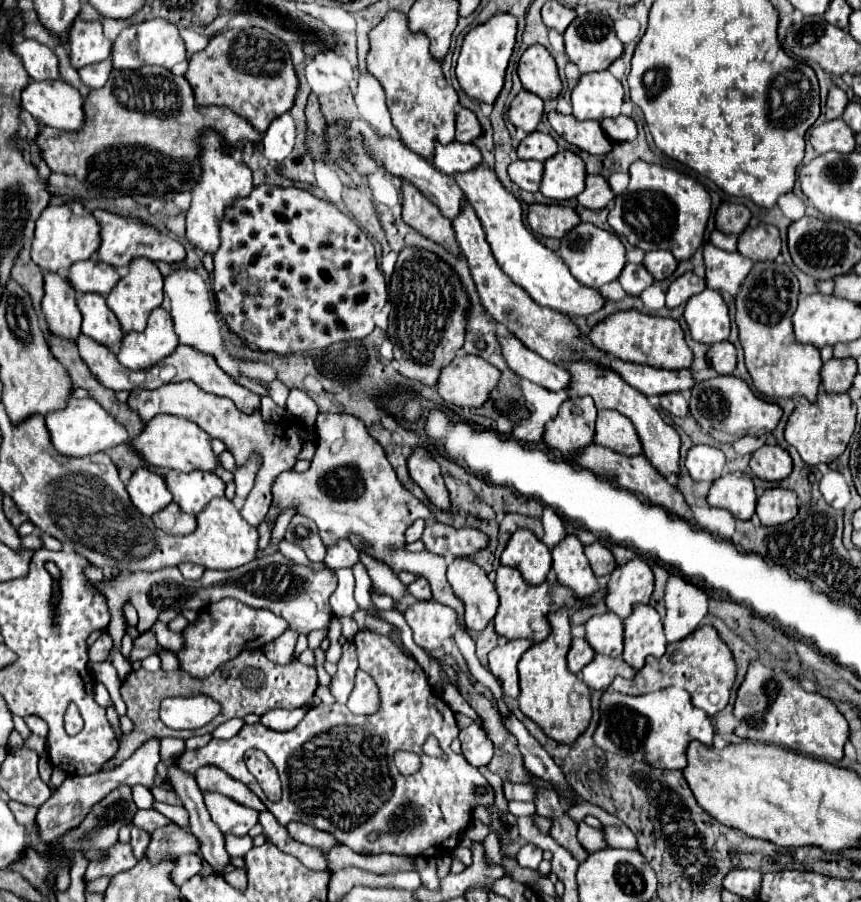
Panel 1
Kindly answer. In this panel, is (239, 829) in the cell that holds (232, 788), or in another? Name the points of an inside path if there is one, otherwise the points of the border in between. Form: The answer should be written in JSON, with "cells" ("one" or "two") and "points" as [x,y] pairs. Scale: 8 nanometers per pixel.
{"cells":"two","points":[[203,792],[219,792],[219,794],[235,799],[239,804],[251,807],[260,813]]}

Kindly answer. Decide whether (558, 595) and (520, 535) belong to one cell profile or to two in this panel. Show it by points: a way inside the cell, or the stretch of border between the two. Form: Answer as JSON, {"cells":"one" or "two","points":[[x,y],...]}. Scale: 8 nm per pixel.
{"cells":"two","points":[[501,565],[517,568],[517,570],[521,572],[523,578],[529,584],[541,585],[546,582]]}

